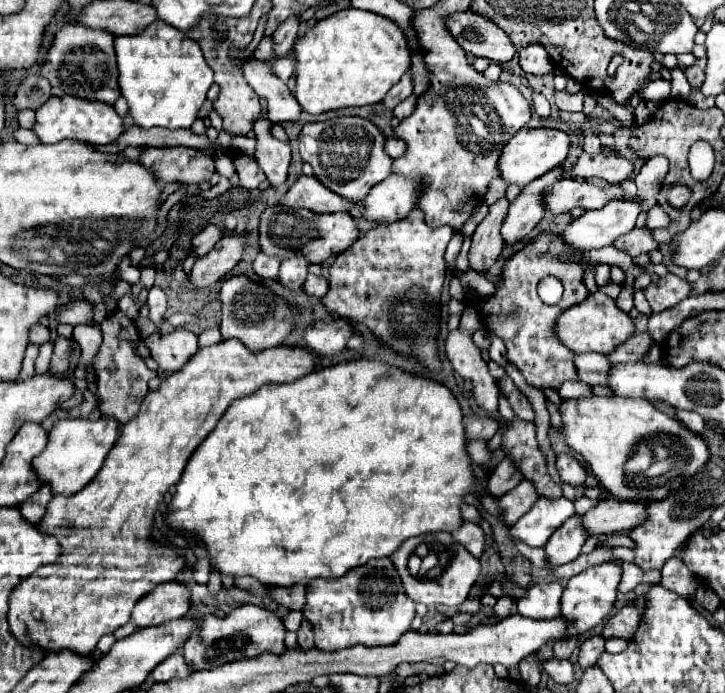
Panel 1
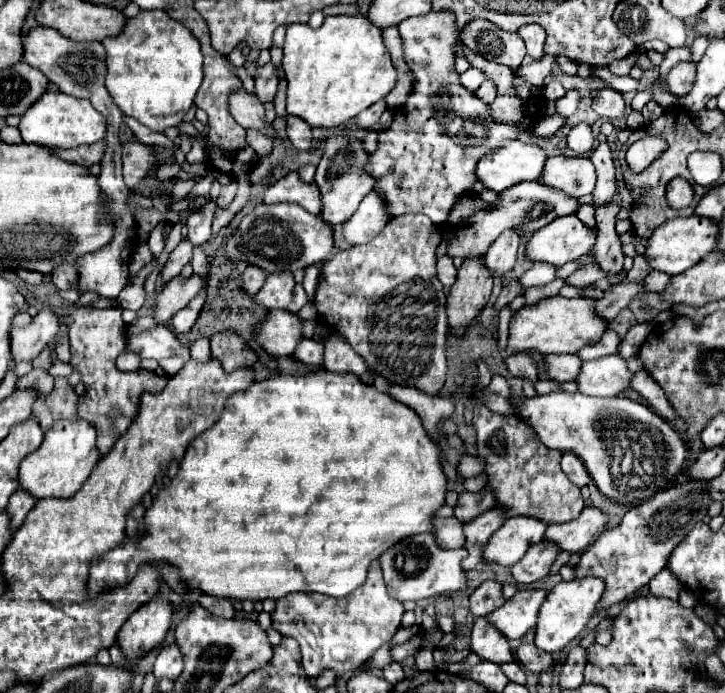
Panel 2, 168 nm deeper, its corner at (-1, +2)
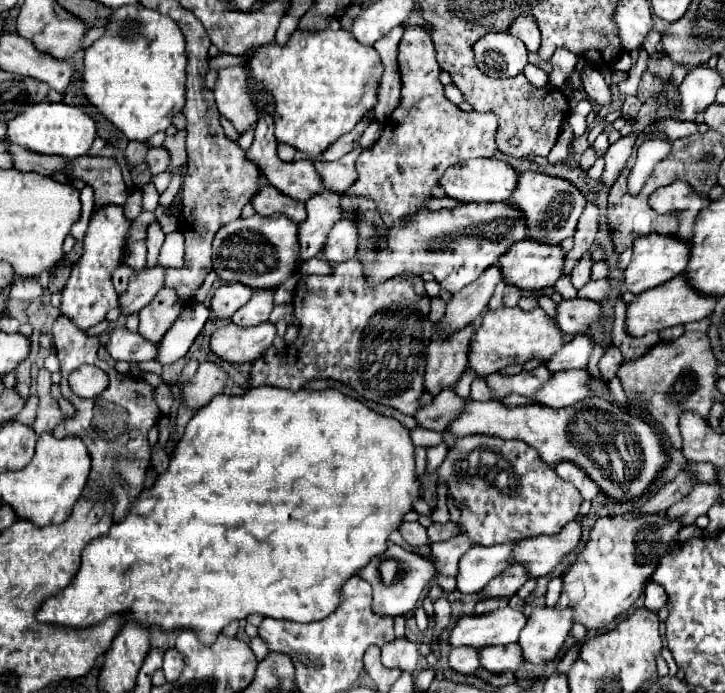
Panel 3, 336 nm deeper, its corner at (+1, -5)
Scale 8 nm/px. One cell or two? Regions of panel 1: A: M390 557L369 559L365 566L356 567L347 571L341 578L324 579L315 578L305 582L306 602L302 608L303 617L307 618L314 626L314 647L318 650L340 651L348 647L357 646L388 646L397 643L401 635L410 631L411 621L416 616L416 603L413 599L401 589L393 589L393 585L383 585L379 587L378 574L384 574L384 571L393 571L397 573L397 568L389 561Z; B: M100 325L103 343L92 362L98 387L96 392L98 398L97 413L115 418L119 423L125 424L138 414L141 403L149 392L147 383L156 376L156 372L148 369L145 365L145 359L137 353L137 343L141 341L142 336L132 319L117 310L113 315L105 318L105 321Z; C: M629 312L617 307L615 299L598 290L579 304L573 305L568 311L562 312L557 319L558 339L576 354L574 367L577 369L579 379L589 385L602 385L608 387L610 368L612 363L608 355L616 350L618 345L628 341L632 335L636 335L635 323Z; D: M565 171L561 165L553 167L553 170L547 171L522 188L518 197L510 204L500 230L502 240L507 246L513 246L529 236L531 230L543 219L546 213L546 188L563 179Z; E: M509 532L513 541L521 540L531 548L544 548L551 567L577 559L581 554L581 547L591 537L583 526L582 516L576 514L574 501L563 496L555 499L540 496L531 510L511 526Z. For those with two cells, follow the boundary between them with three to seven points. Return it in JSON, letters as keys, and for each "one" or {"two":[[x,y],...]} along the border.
{"A":"one","B":"one","C":{"two":[[576,354],[593,351],[607,356]]},"D":"one","E":{"two":[[575,514],[569,516],[550,535],[544,547]]}}

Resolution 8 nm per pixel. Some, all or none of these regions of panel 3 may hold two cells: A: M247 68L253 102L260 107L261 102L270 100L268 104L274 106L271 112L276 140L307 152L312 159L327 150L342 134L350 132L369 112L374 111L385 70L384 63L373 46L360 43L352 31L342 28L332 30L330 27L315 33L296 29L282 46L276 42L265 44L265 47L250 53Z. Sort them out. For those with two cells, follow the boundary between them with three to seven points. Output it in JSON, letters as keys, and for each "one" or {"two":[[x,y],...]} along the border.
{"A":"one"}

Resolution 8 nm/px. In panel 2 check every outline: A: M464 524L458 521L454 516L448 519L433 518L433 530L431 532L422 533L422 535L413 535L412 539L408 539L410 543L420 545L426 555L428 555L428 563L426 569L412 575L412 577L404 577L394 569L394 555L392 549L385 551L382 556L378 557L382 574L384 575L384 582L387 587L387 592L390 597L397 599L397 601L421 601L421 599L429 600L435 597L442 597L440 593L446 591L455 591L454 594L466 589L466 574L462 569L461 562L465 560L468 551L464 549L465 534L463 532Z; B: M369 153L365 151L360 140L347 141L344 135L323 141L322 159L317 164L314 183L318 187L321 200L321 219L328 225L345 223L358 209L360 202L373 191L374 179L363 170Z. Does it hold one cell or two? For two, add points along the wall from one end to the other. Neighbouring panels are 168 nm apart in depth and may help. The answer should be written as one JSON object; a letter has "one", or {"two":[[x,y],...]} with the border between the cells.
{"A":{"two":[[432,532],[434,540],[442,548],[463,547]]},"B":"one"}

